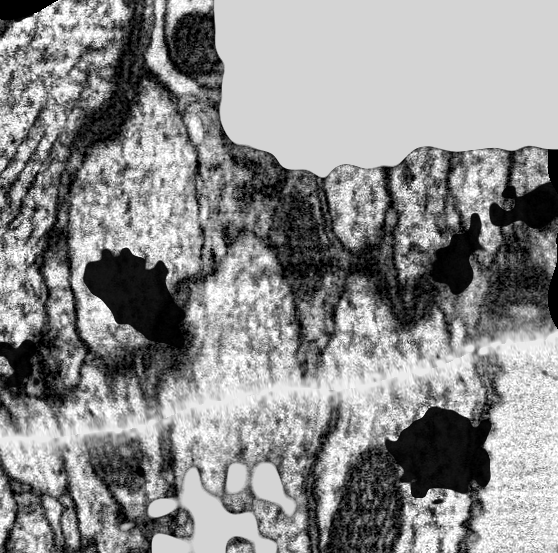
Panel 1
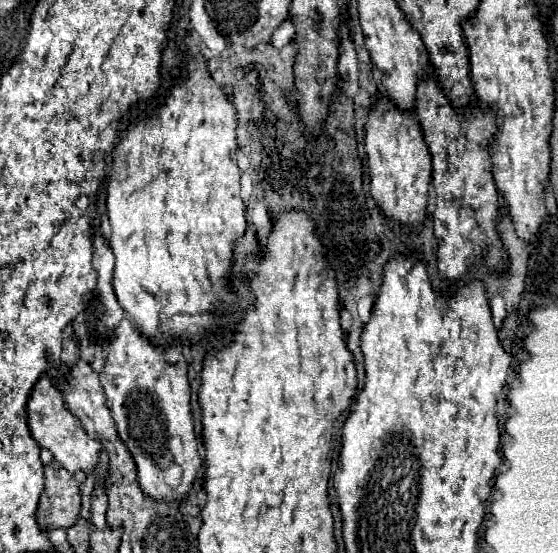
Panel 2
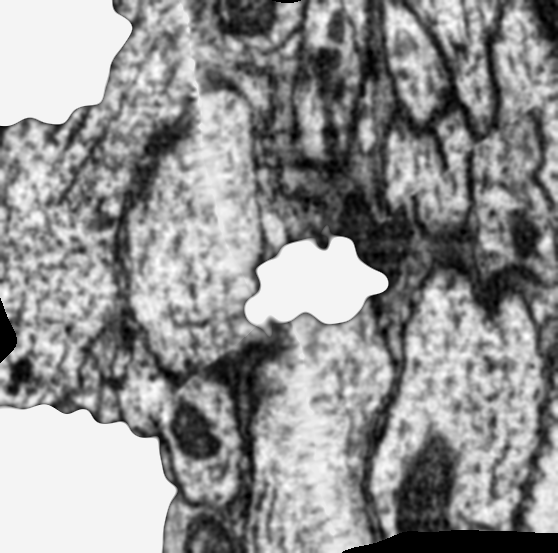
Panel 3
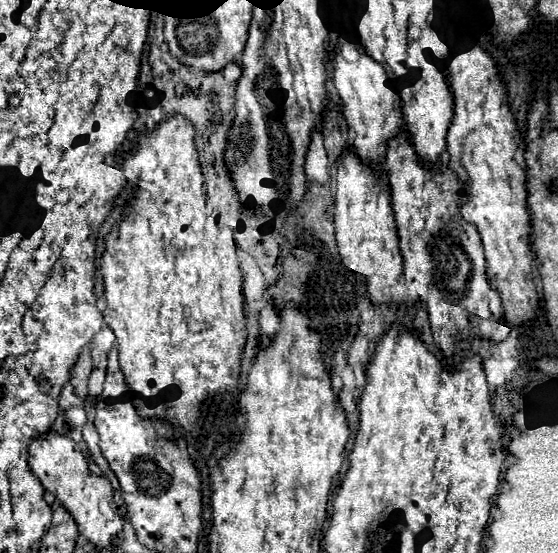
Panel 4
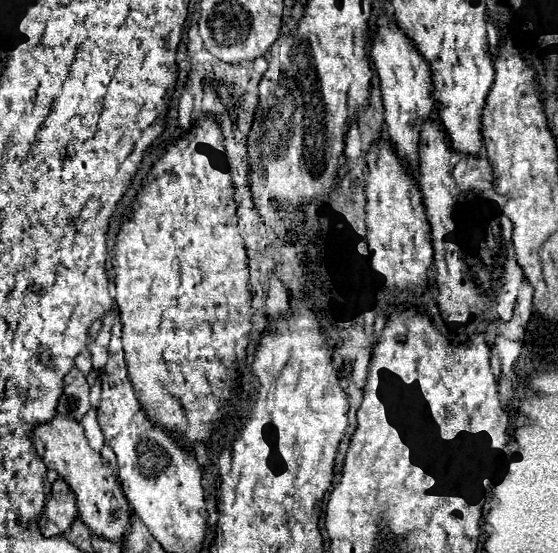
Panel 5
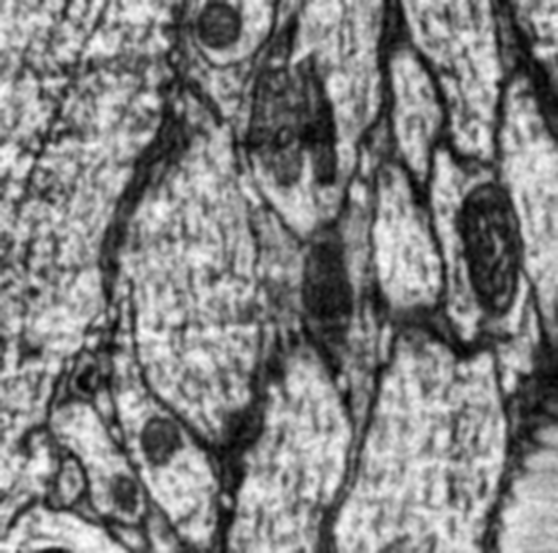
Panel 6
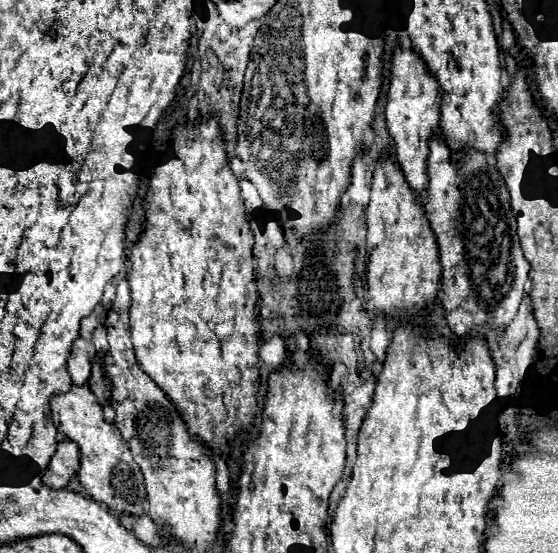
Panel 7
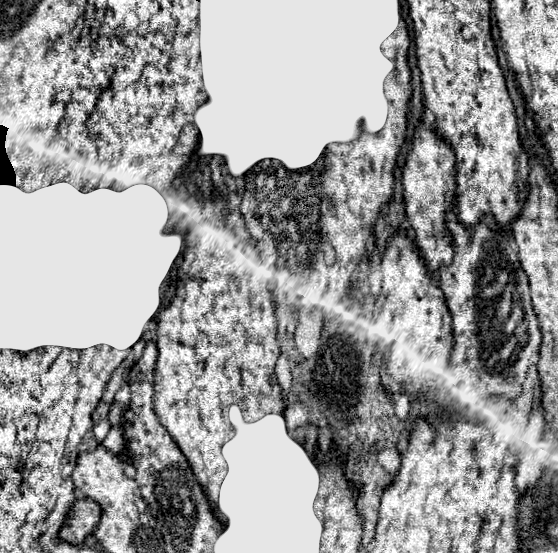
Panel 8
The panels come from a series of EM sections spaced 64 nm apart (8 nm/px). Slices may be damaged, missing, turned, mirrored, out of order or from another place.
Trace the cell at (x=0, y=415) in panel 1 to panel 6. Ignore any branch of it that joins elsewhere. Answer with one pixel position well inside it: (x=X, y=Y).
(x=112, y=487)

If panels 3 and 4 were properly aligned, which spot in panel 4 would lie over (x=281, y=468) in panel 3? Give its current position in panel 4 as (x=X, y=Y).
(x=236, y=502)

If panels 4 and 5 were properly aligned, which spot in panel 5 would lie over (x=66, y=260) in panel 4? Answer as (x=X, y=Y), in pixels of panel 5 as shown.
(x=72, y=237)

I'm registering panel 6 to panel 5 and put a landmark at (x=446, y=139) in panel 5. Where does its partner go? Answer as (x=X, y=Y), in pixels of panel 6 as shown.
(x=454, y=139)

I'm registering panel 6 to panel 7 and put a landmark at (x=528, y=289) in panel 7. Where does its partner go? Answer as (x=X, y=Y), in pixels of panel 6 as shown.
(x=531, y=310)

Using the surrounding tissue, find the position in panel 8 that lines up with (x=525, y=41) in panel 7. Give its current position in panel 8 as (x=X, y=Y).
(x=541, y=100)

